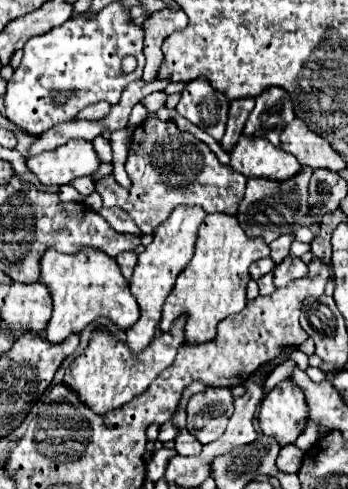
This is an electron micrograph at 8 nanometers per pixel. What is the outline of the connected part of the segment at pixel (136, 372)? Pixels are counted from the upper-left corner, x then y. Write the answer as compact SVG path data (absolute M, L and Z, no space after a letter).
M178 318L172 324L172 332L168 334L158 330L150 346L140 356L132 356L128 352L128 346L114 334L94 332L88 348L72 362L72 366L66 368L64 384L72 388L72 392L76 392L76 396L80 396L80 400L84 400L84 404L88 404L88 408L92 408L96 414L124 406L124 402L144 392L152 380L174 362L178 348L184 344L184 322L184 318Z

